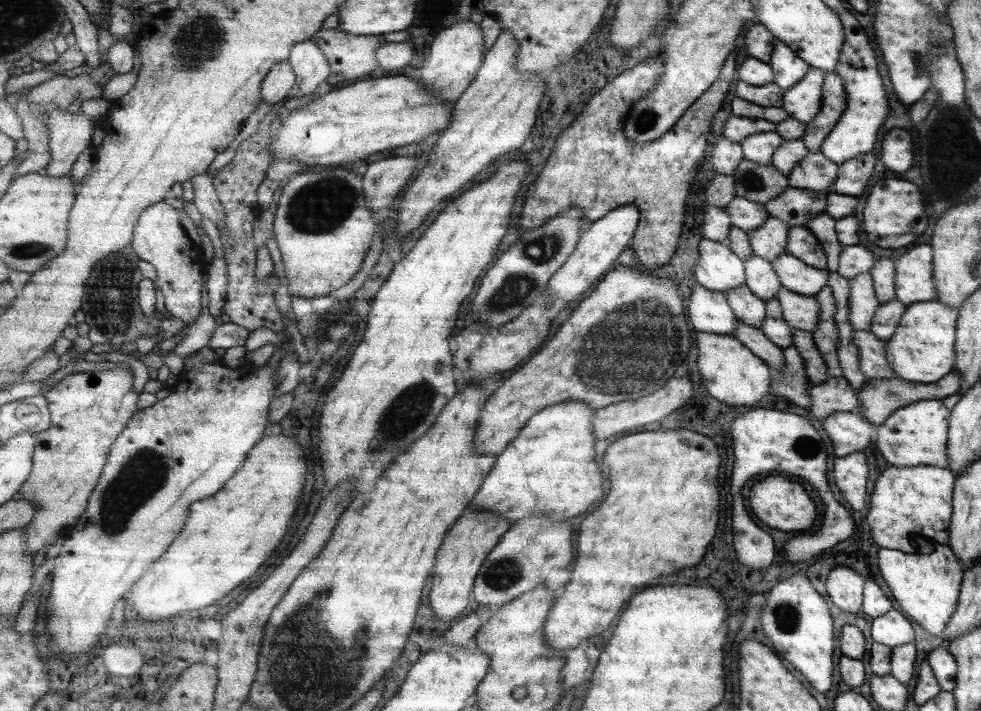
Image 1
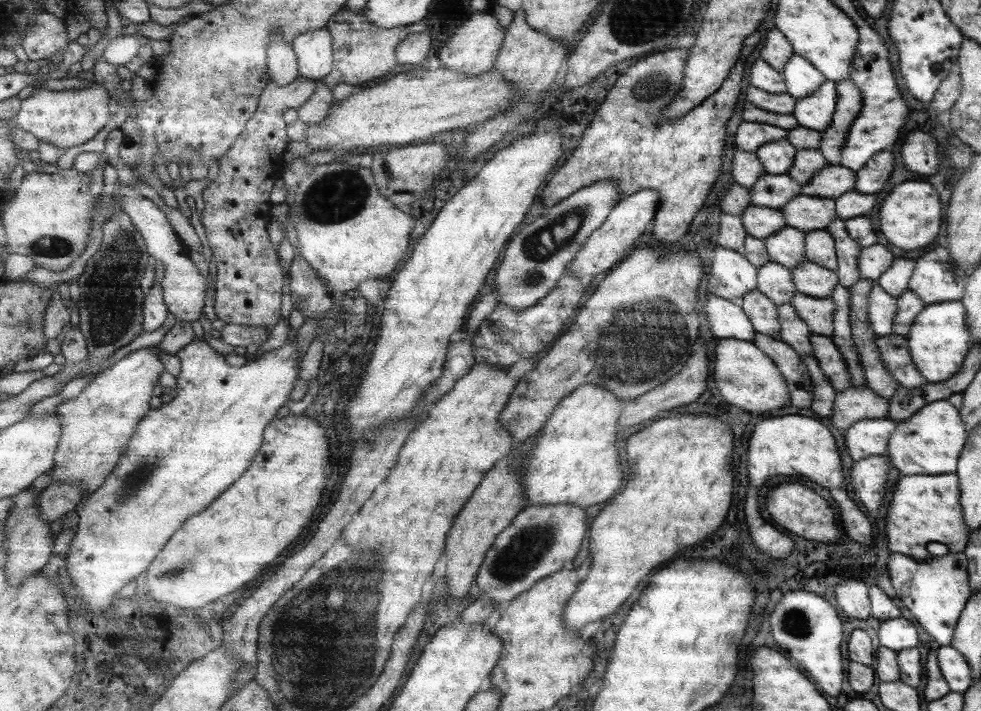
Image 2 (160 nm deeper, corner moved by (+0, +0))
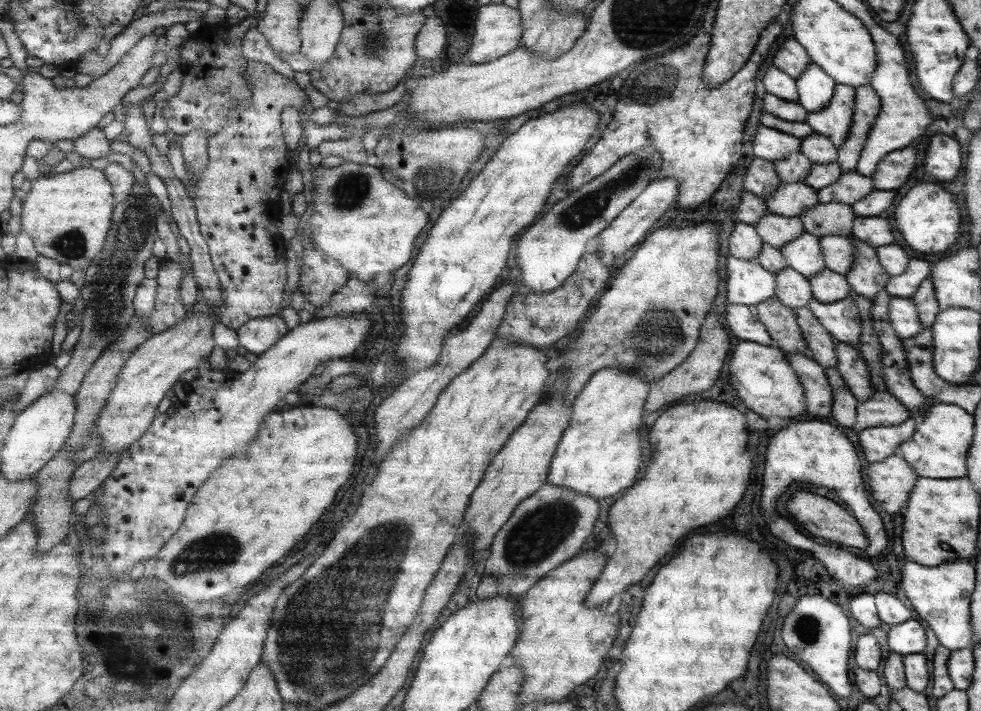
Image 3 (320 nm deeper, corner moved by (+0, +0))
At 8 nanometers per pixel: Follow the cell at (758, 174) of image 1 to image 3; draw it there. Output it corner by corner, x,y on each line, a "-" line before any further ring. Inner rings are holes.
801,182
781,183
775,192
763,198
771,214
784,215
785,218
799,217
800,214
820,203
816,190

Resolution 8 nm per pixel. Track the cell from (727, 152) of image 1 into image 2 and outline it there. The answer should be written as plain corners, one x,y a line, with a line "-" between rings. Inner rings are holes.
734,150
732,156
729,157
727,173
732,176
734,183
748,189
765,172
755,153

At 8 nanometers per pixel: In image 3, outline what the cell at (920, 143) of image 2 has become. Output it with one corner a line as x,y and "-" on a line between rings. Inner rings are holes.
946,134
933,135
925,146
925,172
937,180
953,180
961,168
959,144

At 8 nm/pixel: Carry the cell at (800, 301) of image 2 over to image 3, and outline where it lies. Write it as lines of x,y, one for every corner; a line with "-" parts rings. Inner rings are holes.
847,296
840,301
827,304
812,299
807,307
823,328
828,330
835,342
853,347
860,345
861,319
858,306
851,297

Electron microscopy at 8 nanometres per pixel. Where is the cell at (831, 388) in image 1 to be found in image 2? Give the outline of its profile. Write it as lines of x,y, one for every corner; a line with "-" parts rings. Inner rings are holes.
851,385
843,392
836,392
830,423
842,431
858,420
886,418
888,399
881,398
867,387

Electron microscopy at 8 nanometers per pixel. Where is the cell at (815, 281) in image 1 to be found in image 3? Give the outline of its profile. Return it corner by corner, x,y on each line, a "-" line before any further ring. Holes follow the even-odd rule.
824,269
821,273
808,278
812,285
812,296
817,302
827,304
844,299
851,292
852,287
844,275

